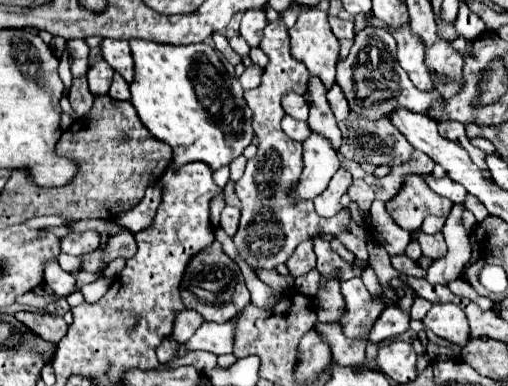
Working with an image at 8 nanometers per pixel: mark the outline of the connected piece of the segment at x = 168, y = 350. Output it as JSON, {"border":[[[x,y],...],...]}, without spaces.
{"border":[[[171,337],[157,347],[157,359],[159,359],[159,363],[167,363],[167,361],[175,359],[177,353],[179,353],[179,343],[175,339],[171,339]]]}

